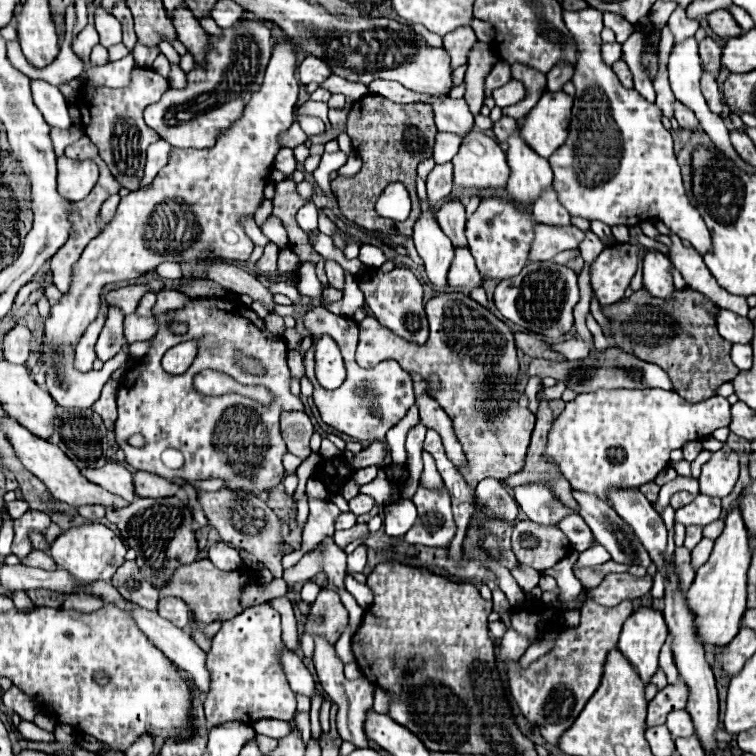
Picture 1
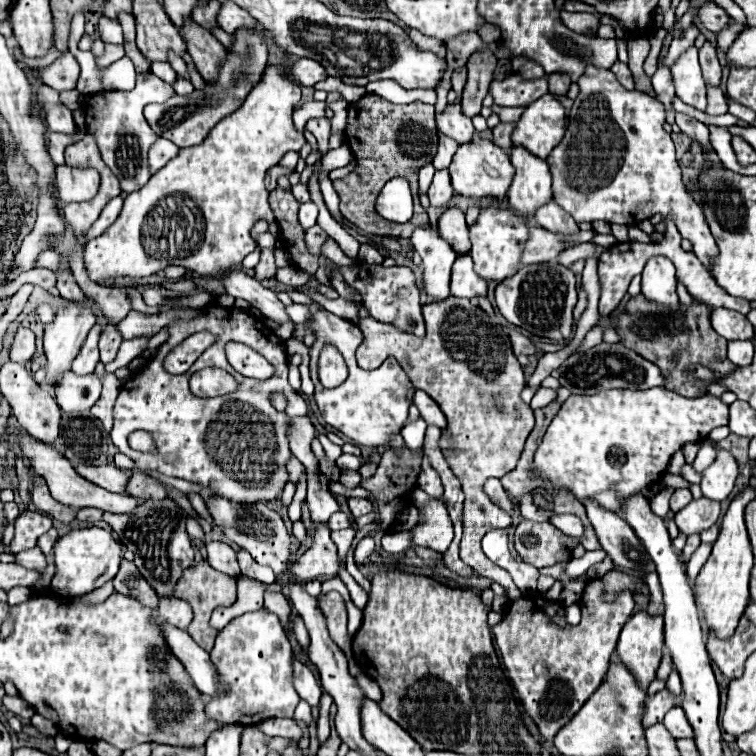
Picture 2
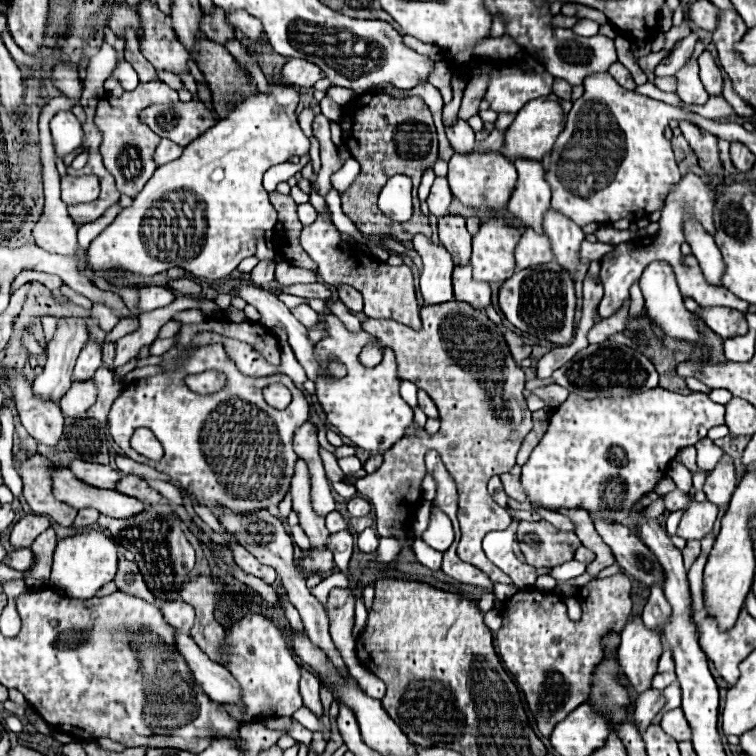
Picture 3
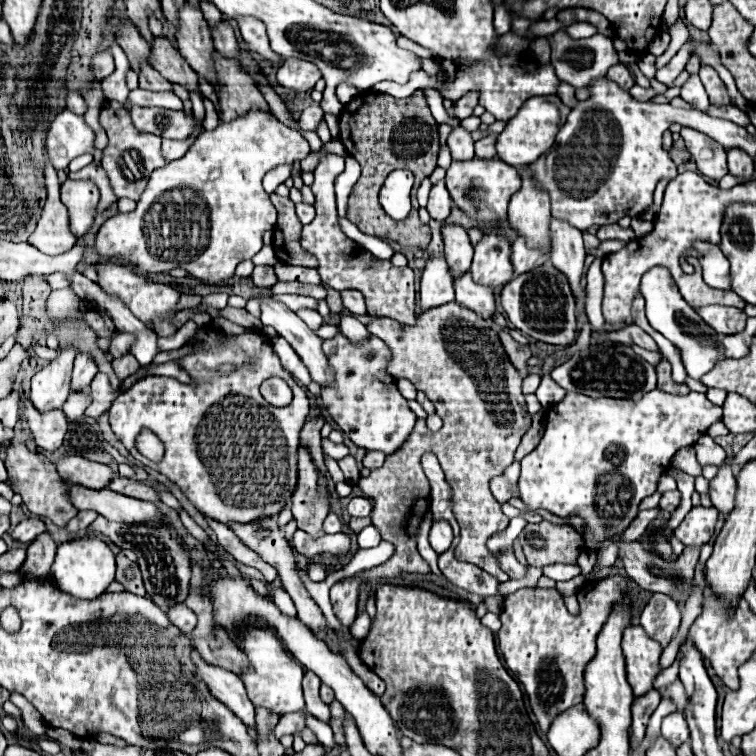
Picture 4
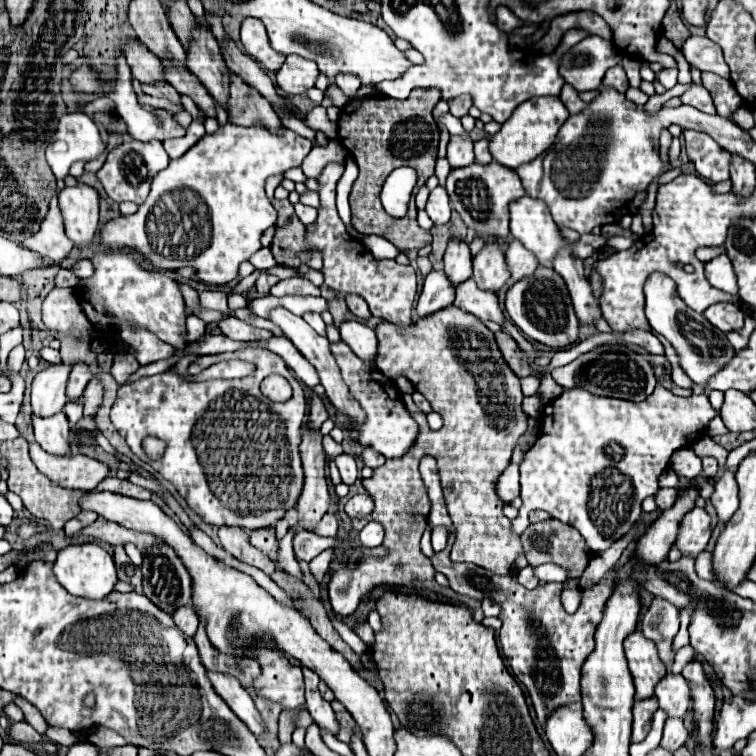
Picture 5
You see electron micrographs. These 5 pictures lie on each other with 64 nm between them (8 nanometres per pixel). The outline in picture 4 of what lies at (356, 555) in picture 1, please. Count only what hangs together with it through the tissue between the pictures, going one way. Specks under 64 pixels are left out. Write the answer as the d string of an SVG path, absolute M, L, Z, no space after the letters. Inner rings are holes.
M366 526L360 534L358 534L358 544L360 548L374 548L380 544L380 532L374 526Z

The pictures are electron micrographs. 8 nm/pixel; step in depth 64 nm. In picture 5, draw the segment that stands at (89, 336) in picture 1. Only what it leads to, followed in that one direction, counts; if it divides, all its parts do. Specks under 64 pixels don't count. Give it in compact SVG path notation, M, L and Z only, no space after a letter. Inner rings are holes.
M76 362L72 372L70 372L70 378L68 378L68 388L66 388L66 394L70 400L76 400L84 394L84 388L86 384L90 382L90 378L94 376L92 368L84 362Z

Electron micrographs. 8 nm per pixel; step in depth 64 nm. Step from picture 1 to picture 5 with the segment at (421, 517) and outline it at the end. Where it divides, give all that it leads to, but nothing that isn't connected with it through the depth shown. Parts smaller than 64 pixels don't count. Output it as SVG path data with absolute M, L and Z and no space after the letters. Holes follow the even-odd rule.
M436 526L432 530L432 546L434 546L434 552L440 552L446 548L446 542L448 542L448 530L444 526Z

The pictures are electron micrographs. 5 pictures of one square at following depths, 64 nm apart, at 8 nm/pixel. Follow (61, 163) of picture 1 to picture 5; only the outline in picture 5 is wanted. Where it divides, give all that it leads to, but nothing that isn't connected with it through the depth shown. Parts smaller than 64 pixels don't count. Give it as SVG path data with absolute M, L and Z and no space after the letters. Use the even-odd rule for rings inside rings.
M88 184L64 186L58 192L58 202L68 238L72 238L76 248L88 246L98 228L98 192Z

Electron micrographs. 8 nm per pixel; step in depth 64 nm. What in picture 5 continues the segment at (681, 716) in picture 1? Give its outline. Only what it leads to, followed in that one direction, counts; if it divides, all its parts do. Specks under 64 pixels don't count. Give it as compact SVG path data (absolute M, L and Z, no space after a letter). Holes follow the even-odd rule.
M666 718L664 722L664 736L660 746L664 746L666 750L678 750L680 746L684 746L688 740L688 730L684 726L682 718Z

